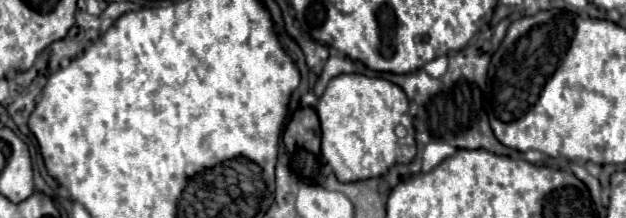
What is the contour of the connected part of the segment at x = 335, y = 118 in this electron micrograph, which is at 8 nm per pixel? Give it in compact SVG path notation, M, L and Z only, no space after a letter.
M340 74L326 86L316 114L322 124L322 156L334 168L340 182L356 182L382 176L396 162L410 162L416 154L414 136L400 140L394 128L402 124L410 102L404 90L384 78L368 78L364 74Z

